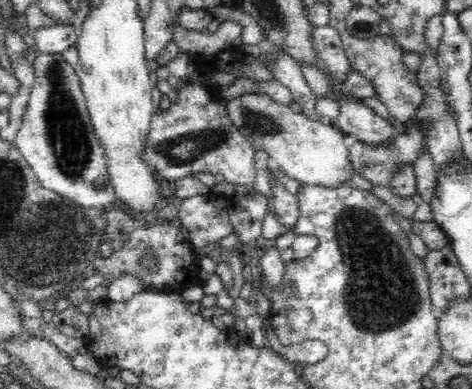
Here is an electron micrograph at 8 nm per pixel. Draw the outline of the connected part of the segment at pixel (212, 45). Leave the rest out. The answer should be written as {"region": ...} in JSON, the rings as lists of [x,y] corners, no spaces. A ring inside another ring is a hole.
{"region":[[[225,20],[214,33],[200,33],[181,25],[173,33],[175,44],[181,52],[192,56],[201,54],[204,57],[231,49],[234,40],[242,36],[242,26],[232,20]]]}

